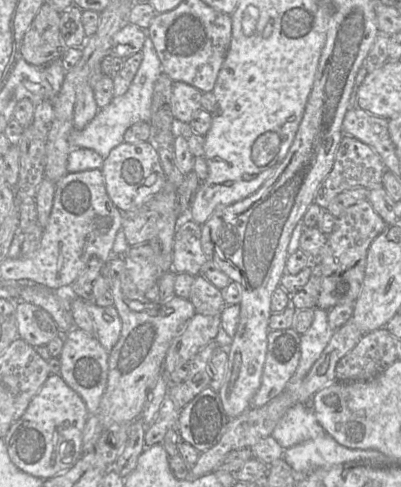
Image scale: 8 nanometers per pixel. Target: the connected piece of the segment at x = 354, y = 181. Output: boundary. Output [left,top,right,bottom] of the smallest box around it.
[314,135,385,209]

